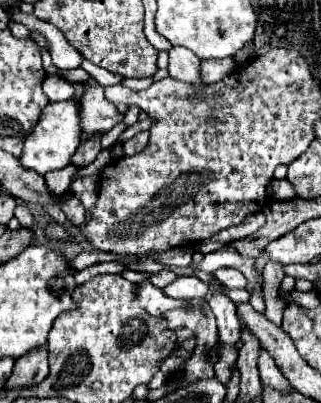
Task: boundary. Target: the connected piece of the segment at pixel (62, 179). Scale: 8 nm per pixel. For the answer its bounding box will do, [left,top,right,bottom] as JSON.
[45,164,79,196]

